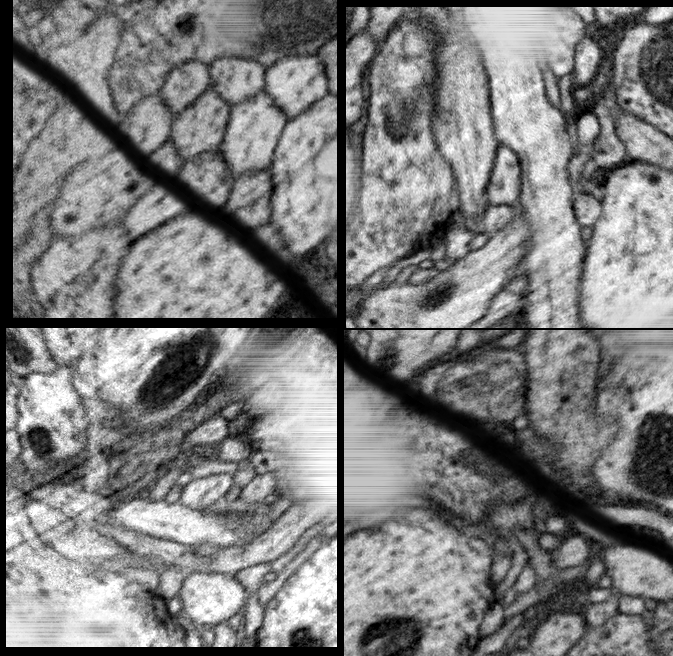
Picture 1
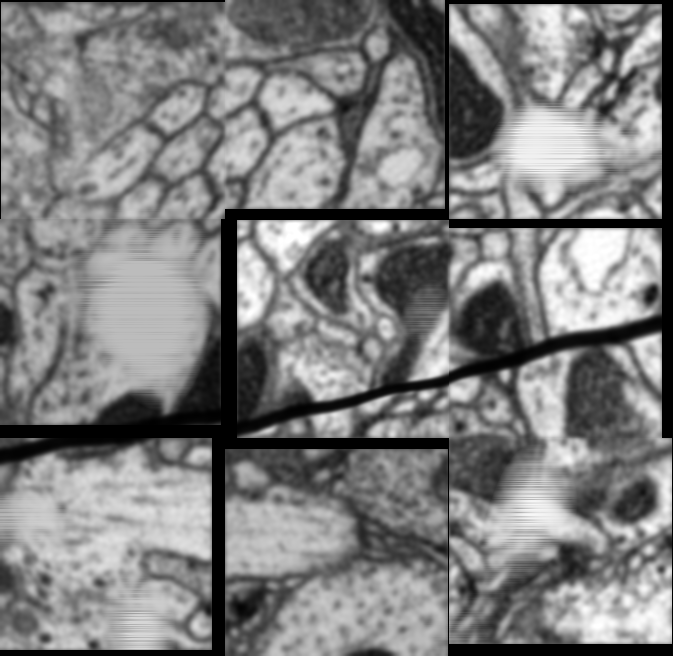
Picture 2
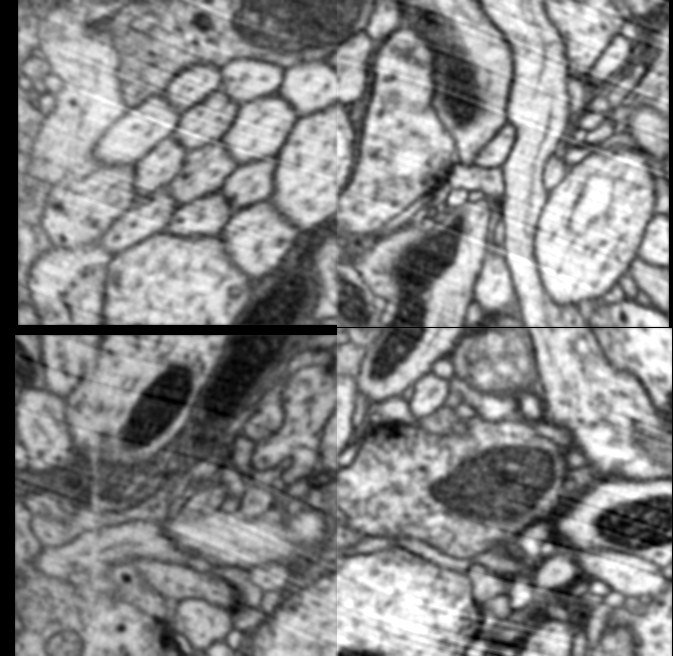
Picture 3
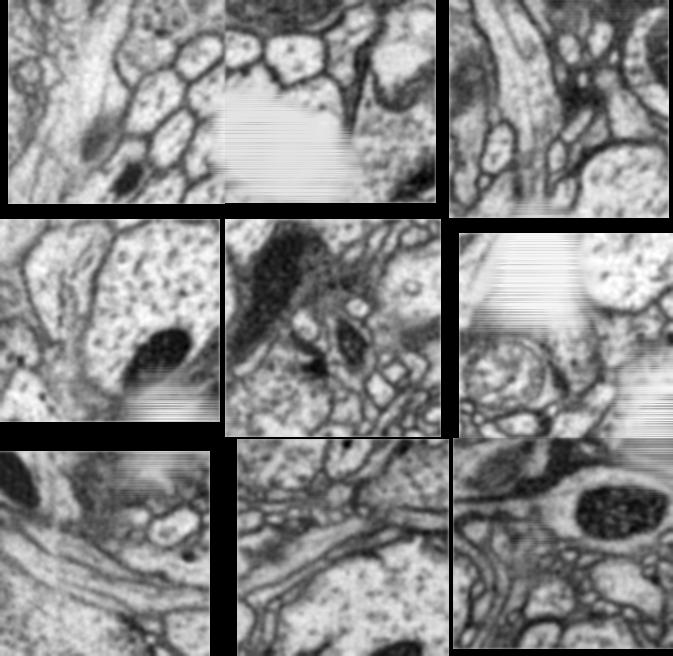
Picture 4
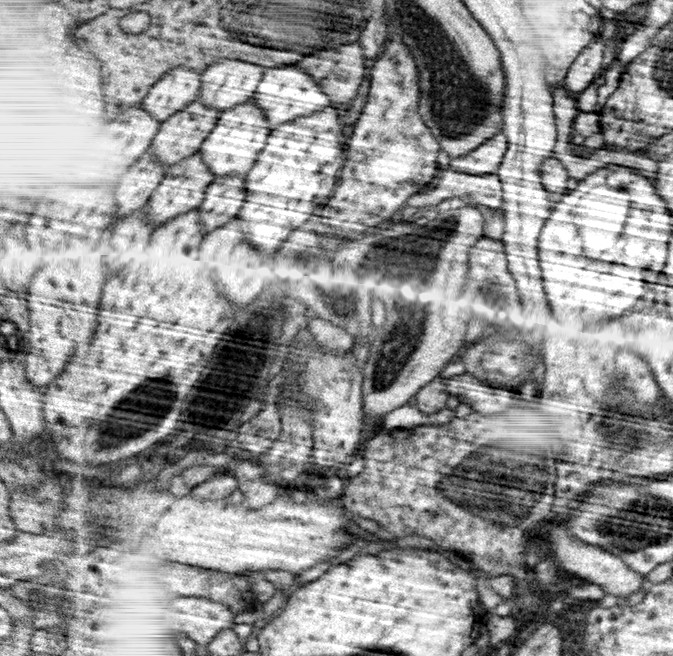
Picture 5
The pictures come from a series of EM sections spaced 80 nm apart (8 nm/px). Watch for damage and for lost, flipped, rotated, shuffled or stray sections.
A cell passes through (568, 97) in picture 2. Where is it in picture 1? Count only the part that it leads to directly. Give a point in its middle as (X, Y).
(589, 60)

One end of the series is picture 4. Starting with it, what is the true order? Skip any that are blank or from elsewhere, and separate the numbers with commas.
4, 1, 3, 5, 2

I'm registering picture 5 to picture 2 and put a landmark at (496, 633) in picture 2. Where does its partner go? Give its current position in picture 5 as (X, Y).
(507, 655)

